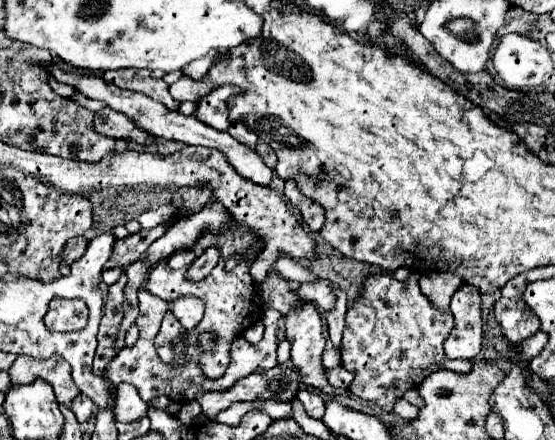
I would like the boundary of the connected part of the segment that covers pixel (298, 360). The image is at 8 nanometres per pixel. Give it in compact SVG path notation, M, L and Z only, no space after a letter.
M304 303L300 311L286 315L286 337L292 343L292 363L300 371L302 383L322 389L328 395L348 393L326 383L324 365L320 361L326 339L322 335L322 319L312 303Z

